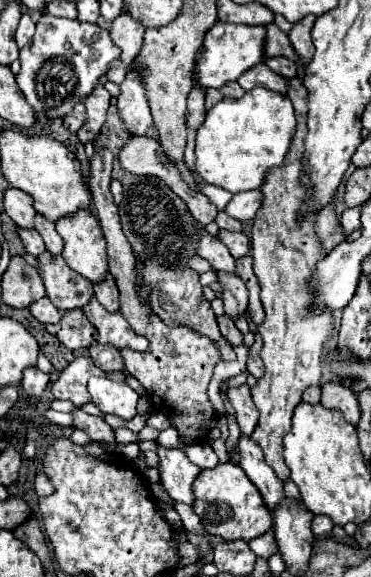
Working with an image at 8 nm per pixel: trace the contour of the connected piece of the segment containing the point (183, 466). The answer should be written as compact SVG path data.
M159 447L157 453L161 485L175 501L193 505L193 481L201 473L201 467L191 463L183 451L169 451Z

